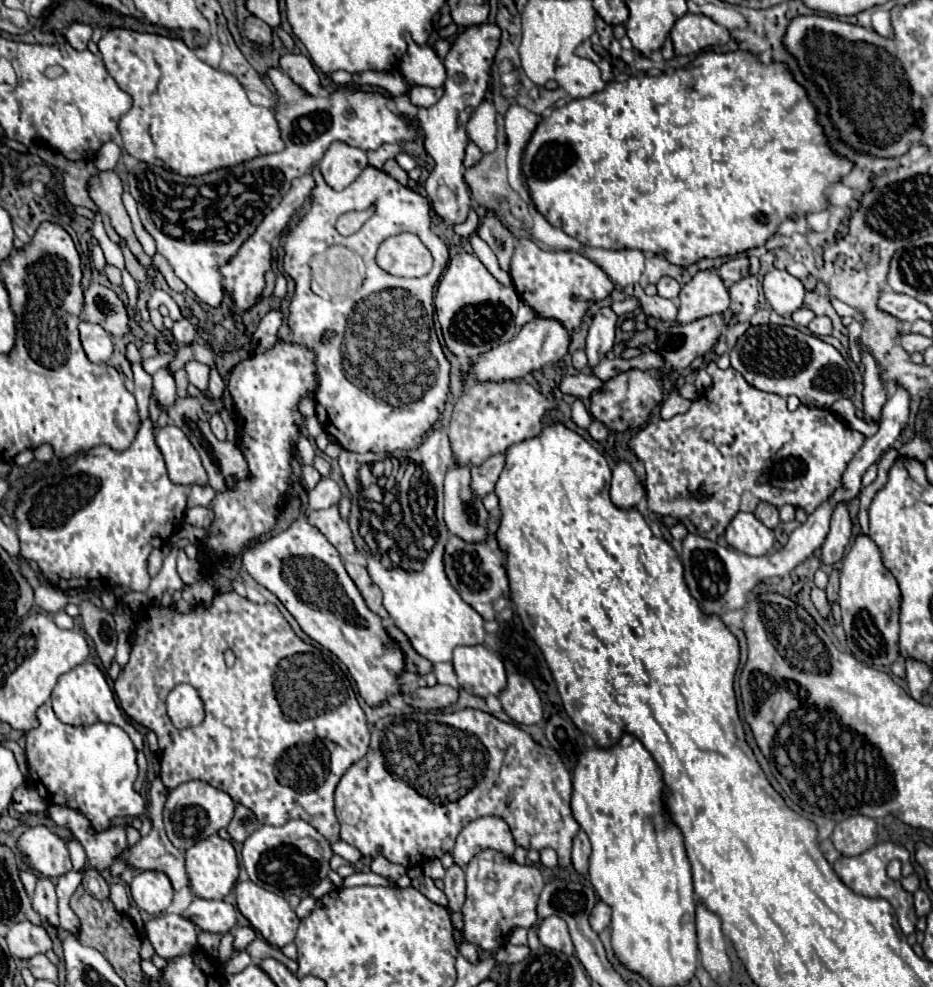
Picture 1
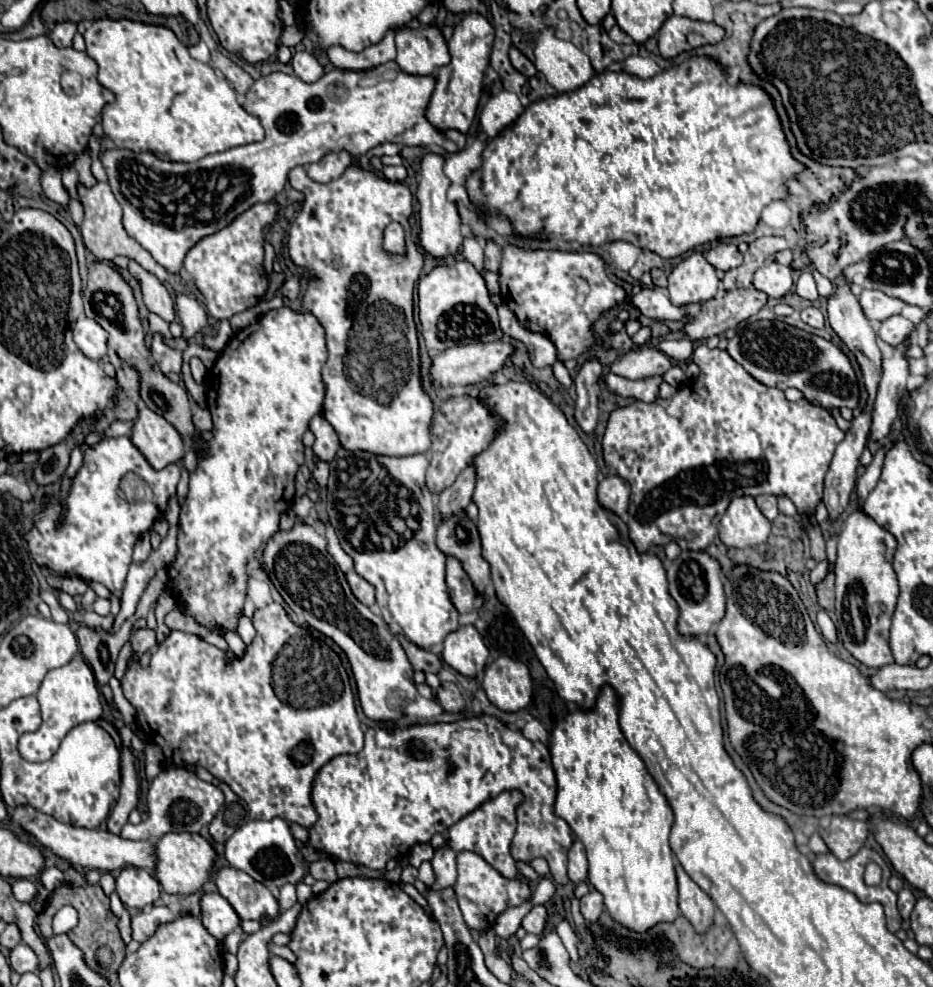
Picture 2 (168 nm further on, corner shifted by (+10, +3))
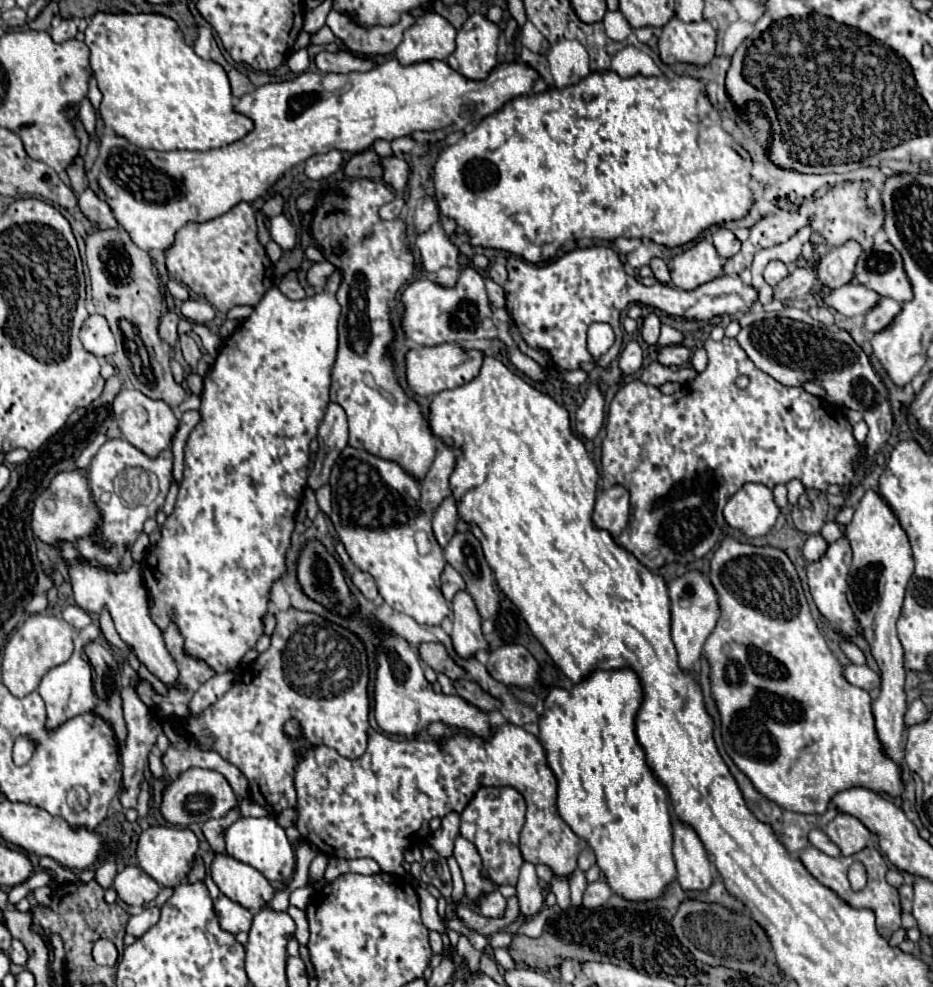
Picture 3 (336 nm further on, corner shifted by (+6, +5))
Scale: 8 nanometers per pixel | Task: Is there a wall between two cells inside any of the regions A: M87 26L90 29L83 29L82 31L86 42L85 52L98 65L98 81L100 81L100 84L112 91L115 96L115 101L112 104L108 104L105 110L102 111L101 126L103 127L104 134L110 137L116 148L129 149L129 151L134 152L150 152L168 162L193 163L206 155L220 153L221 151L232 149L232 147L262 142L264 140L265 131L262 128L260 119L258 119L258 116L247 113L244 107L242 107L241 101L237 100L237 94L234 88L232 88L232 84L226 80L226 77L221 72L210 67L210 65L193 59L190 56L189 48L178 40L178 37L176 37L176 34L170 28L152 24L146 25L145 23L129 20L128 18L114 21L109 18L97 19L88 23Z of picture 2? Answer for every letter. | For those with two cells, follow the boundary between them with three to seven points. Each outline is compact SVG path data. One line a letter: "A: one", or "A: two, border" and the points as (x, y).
A: one

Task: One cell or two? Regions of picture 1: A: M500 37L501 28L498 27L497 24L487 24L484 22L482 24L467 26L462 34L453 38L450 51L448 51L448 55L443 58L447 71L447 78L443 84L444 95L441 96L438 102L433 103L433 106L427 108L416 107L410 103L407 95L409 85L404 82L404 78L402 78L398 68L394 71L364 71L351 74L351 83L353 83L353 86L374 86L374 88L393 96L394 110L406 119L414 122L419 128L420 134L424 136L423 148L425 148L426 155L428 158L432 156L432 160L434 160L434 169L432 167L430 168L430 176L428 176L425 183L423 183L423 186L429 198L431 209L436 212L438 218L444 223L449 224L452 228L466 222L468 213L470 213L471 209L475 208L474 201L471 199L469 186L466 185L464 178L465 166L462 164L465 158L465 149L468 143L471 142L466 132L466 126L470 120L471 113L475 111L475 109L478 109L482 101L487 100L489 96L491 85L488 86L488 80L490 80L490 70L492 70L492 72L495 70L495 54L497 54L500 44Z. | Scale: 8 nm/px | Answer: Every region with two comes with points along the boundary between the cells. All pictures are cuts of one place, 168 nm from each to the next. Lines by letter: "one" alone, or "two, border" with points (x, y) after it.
A: one

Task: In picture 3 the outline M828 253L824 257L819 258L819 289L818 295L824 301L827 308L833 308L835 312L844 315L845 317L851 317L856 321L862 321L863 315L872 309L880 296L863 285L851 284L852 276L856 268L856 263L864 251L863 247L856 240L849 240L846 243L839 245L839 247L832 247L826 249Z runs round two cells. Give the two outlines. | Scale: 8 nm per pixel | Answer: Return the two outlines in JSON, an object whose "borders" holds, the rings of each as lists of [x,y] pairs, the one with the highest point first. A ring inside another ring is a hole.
{"borders":[[[[849,240],[839,247],[826,249],[828,253],[819,258],[819,284],[830,288],[838,288],[851,283],[856,263],[864,251],[856,240]]],[[[847,283],[838,288],[819,285],[818,295],[827,308],[833,308],[835,312],[858,322],[862,321],[863,315],[878,303],[881,296],[863,285]]]]}

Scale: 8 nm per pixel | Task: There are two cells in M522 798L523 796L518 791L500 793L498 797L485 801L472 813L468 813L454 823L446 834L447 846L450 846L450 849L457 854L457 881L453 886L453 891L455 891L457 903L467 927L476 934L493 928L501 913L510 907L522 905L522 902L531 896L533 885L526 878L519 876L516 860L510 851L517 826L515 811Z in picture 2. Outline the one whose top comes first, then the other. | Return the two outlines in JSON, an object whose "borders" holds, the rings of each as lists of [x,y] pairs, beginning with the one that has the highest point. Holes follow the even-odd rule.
{"borders":[[[[512,791],[500,793],[498,797],[485,801],[472,813],[468,813],[450,827],[446,834],[447,846],[450,846],[450,849],[456,854],[462,853],[462,851],[478,853],[504,877],[519,876],[510,846],[517,826],[515,811],[522,798],[520,792]]],[[[462,851],[457,854],[457,881],[453,891],[467,927],[476,934],[493,928],[498,916],[506,909],[522,905],[525,899],[530,898],[532,887],[526,878],[504,877],[478,853]]]]}

